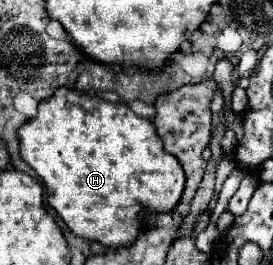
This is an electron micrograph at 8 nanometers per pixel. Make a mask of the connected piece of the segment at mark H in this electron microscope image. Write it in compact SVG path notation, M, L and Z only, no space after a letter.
M58 88L38 104L38 114L18 128L20 156L36 170L46 184L48 204L66 226L80 238L102 242L108 248L122 248L134 242L142 230L142 212L166 212L176 206L184 190L184 170L172 154L164 152L154 124L130 110L124 102L106 102L80 90Z

